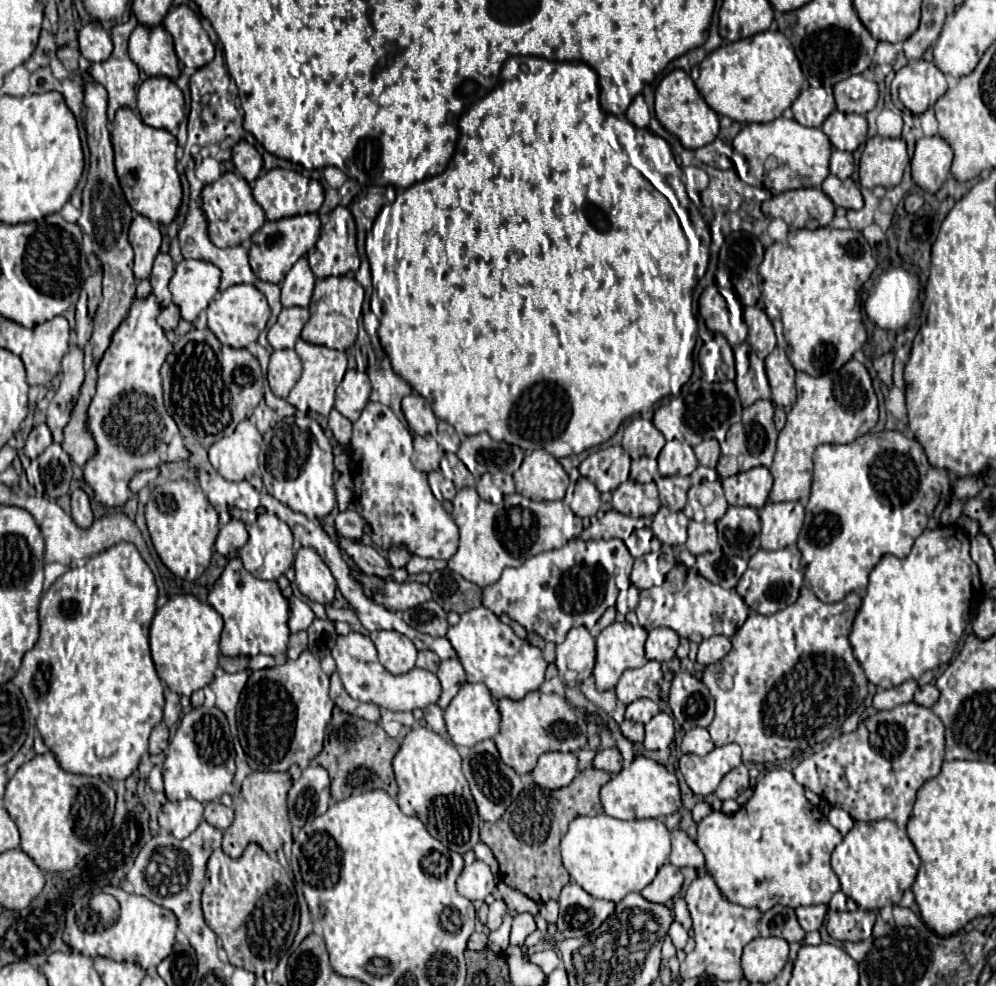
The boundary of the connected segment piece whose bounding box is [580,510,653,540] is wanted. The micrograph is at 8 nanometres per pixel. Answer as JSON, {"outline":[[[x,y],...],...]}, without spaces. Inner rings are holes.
{"outline":[[[610,510],[610,512],[604,514],[604,518],[592,518],[590,526],[584,529],[584,532],[580,534],[580,538],[582,540],[610,540],[611,538],[626,540],[632,534],[634,528],[650,527],[652,520],[653,516],[634,520],[632,516],[626,516],[626,514],[620,514],[616,510]]]}

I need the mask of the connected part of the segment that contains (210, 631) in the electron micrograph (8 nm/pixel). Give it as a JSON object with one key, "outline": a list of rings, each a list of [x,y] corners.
{"outline":[[[192,594],[174,596],[156,612],[150,628],[152,660],[158,676],[172,692],[180,696],[190,696],[192,692],[212,682],[220,656],[220,632],[222,616],[212,606],[200,602]]]}

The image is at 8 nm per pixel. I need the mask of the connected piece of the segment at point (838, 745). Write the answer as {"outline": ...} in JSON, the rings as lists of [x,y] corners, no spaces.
{"outline":[[[914,702],[894,710],[874,712],[850,734],[834,738],[820,752],[794,768],[796,780],[822,796],[830,806],[842,806],[854,820],[892,820],[906,826],[918,788],[934,778],[944,762],[944,724],[924,706]]]}

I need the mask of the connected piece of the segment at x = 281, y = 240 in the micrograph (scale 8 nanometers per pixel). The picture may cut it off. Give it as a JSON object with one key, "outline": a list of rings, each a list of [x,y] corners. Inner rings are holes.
{"outline":[[[316,214],[304,216],[290,216],[276,222],[266,222],[260,230],[252,234],[252,248],[250,248],[250,266],[260,280],[280,284],[292,264],[310,252],[316,244],[321,230],[321,221]]]}

